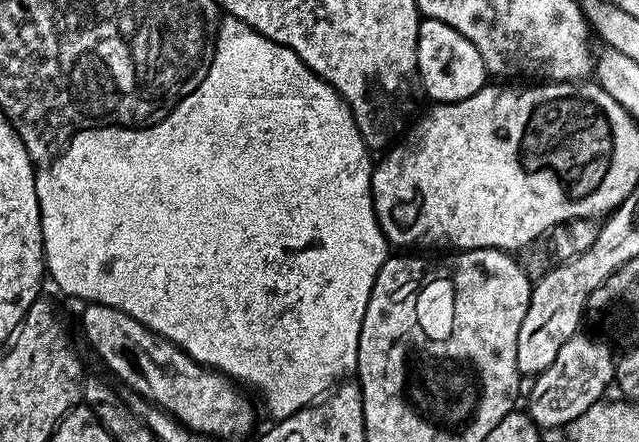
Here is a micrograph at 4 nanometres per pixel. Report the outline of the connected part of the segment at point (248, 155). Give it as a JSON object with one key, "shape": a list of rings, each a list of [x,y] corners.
{"shape":[[[232,17],[222,18],[217,30],[217,52],[213,55],[211,69],[207,69],[207,77],[187,97],[183,97],[171,108],[168,113],[162,114],[161,120],[151,123],[147,127],[92,127],[83,129],[69,138],[69,143],[65,150],[57,156],[56,160],[48,165],[42,166],[37,171],[35,181],[35,193],[39,197],[39,209],[41,210],[41,228],[43,229],[43,245],[45,246],[45,265],[48,278],[53,279],[53,283],[61,291],[66,291],[69,295],[74,295],[77,299],[85,299],[86,304],[98,303],[119,309],[135,321],[139,321],[144,327],[150,327],[157,335],[172,341],[175,346],[181,348],[192,357],[197,363],[204,363],[207,367],[212,367],[215,371],[220,371],[222,375],[228,375],[230,379],[246,388],[254,387],[261,391],[265,398],[265,407],[273,414],[274,420],[285,419],[288,415],[293,415],[320,400],[338,381],[344,380],[345,375],[354,370],[357,366],[357,350],[359,349],[359,333],[363,325],[363,313],[367,309],[367,301],[371,297],[371,289],[375,285],[375,277],[379,269],[385,264],[387,256],[391,251],[391,244],[381,231],[381,226],[377,220],[377,215],[373,212],[373,193],[369,190],[369,182],[373,180],[374,160],[371,152],[366,147],[359,129],[355,125],[355,117],[351,109],[345,104],[345,99],[327,81],[323,81],[319,76],[305,64],[299,56],[291,49],[263,37],[251,25]]]}

